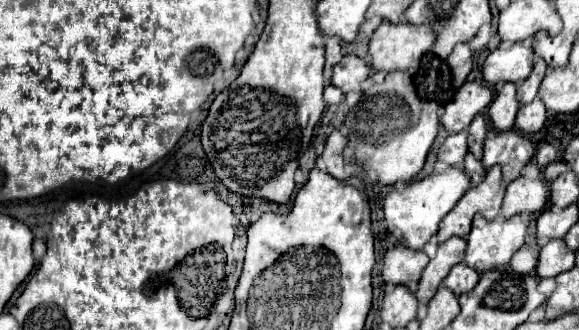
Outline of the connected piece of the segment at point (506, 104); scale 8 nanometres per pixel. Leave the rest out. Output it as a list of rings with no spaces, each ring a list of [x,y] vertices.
[[[504,84],[498,92],[496,92],[496,98],[494,102],[490,104],[488,108],[488,118],[492,122],[492,126],[498,130],[498,132],[504,132],[504,130],[512,130],[514,128],[514,118],[516,118],[516,112],[518,112],[520,104],[516,100],[516,84]]]

